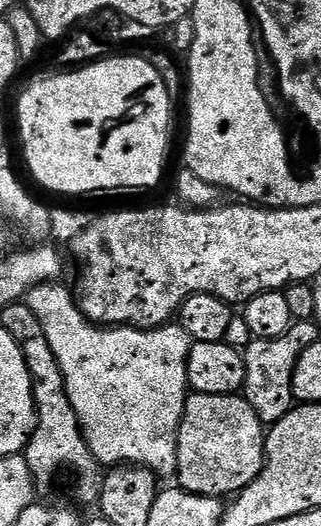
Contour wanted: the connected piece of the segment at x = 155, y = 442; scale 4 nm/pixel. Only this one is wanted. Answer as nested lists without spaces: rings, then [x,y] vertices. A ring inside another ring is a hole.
[[[46,283],[35,287],[25,296],[23,304],[29,309],[29,317],[37,322],[38,329],[47,335],[55,359],[59,359],[67,399],[71,399],[71,407],[75,407],[87,447],[102,466],[135,465],[149,469],[158,478],[172,478],[177,471],[177,432],[183,419],[185,400],[191,392],[187,379],[191,338],[177,323],[162,325],[159,329],[94,325],[81,314],[74,294],[70,290],[68,293],[63,286],[61,283]]]

